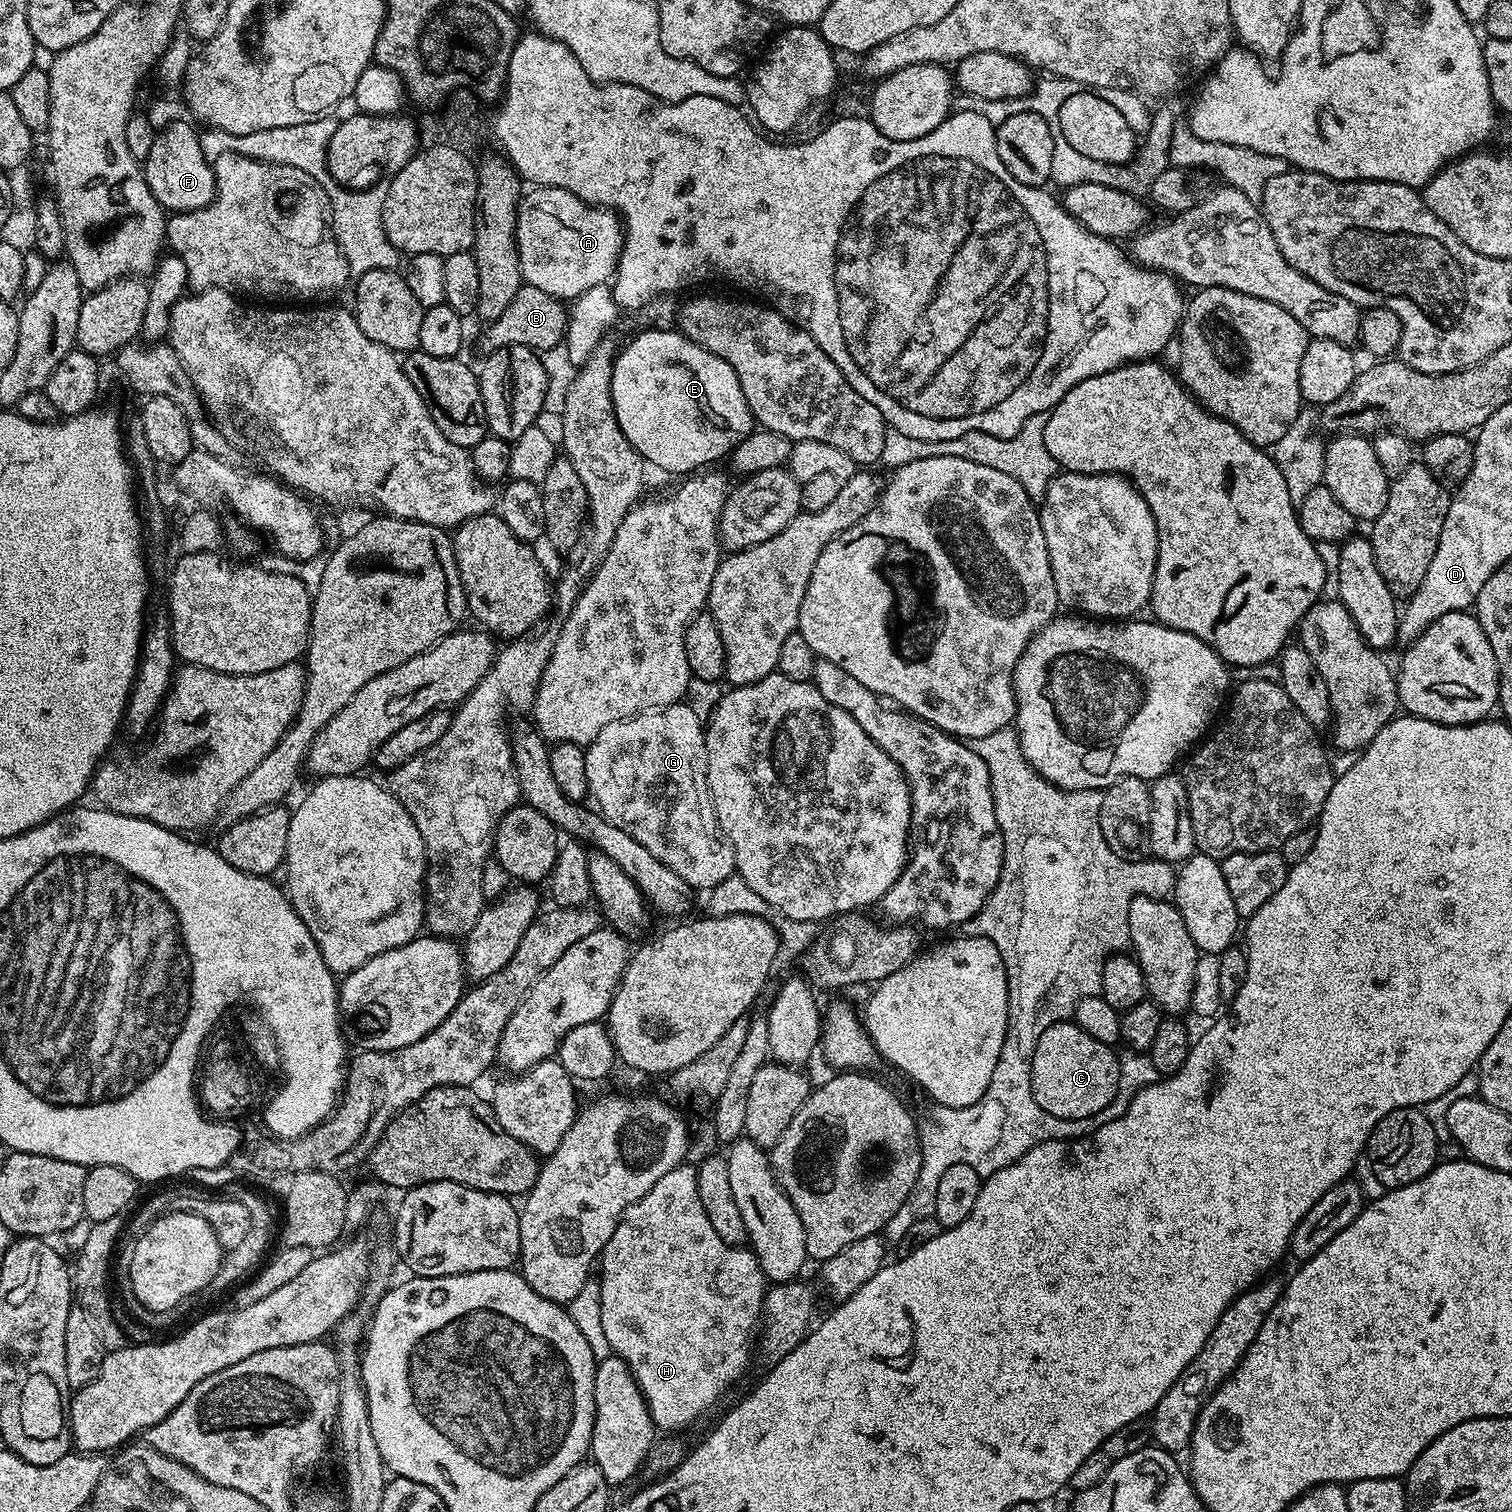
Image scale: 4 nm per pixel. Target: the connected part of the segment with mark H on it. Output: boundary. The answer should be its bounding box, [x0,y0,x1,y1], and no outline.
[598,1162,766,1434]

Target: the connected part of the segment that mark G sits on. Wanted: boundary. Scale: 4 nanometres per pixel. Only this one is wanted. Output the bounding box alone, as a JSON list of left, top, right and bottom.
[586,702,736,890]

